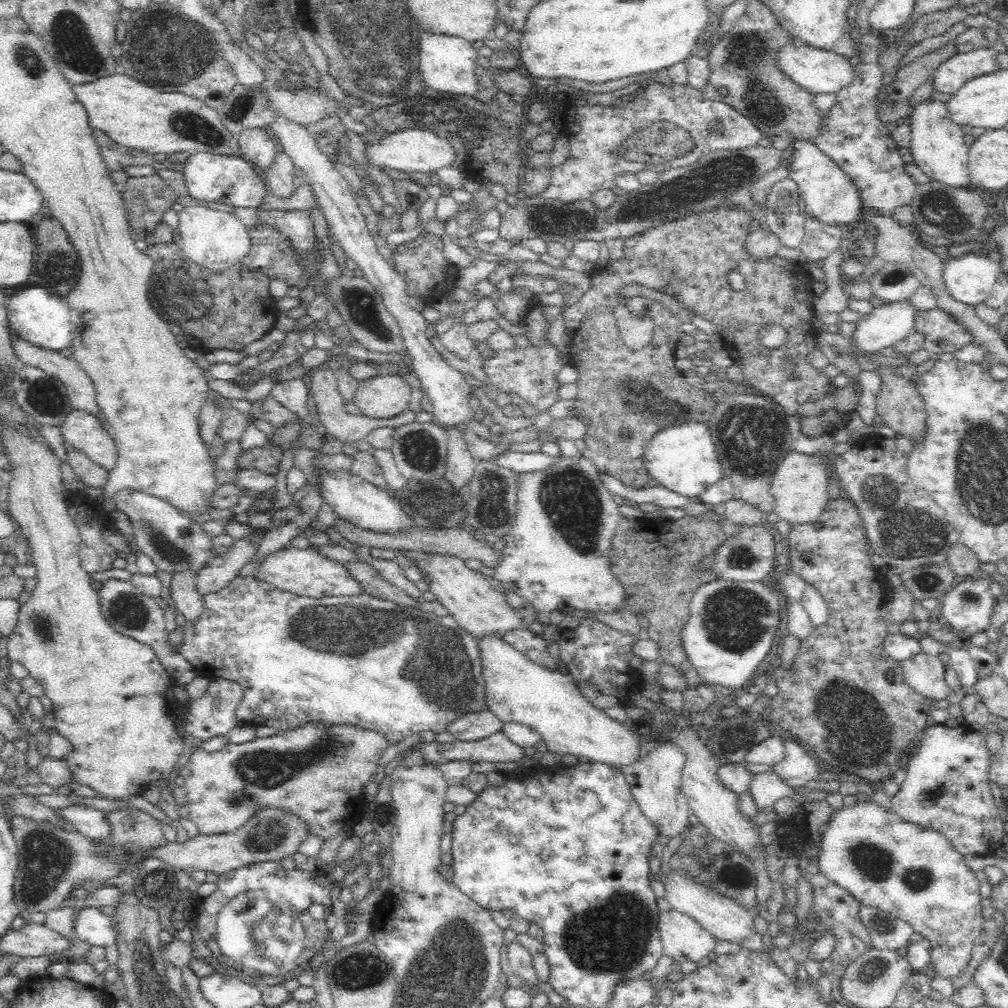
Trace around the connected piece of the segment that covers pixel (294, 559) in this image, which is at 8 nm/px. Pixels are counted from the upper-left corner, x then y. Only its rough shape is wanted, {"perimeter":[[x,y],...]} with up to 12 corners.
{"perimeter":[[313,547],[261,555],[252,576],[310,598],[363,592]]}

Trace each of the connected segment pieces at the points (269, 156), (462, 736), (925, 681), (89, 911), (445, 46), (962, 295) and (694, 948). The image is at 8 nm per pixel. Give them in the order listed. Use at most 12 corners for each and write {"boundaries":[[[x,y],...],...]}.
{"boundaries":[[[246,129],[239,155],[262,176],[278,151],[264,129]],[[490,710],[470,712],[448,724],[455,740],[473,742],[501,732]],[[924,651],[900,661],[905,682],[935,704],[954,693]],[[99,908],[74,912],[74,936],[91,946],[112,946],[112,917]],[[420,34],[418,77],[444,94],[477,96],[477,50]],[[985,254],[951,257],[944,283],[976,306],[991,295],[999,268]],[[659,911],[663,954],[698,962],[716,939],[691,916]]]}

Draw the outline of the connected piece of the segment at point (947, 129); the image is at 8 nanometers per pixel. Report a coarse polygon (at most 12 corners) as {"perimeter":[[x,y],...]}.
{"perimeter":[[942,101],[910,114],[911,153],[932,180],[969,183],[965,130]]}

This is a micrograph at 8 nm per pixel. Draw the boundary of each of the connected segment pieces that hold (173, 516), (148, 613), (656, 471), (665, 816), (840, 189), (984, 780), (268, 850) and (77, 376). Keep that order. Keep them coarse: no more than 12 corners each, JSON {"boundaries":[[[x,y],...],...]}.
{"boundaries":[[[112,498],[158,571],[197,573],[212,537],[167,501]],[[102,581],[114,631],[154,649],[174,686],[198,675],[170,649],[164,610],[130,581]],[[706,423],[659,430],[651,483],[698,499],[723,477]],[[662,744],[618,768],[644,817],[674,838],[691,825],[685,755]],[[813,141],[792,145],[789,177],[809,216],[862,220],[855,182]],[[929,726],[892,811],[962,856],[994,855],[1005,821],[985,737]],[[256,808],[235,832],[171,842],[153,856],[224,874],[298,852],[310,825],[289,808]],[[14,333],[16,355],[61,379],[72,406],[98,417],[98,406],[93,382],[77,361],[24,342]]]}

